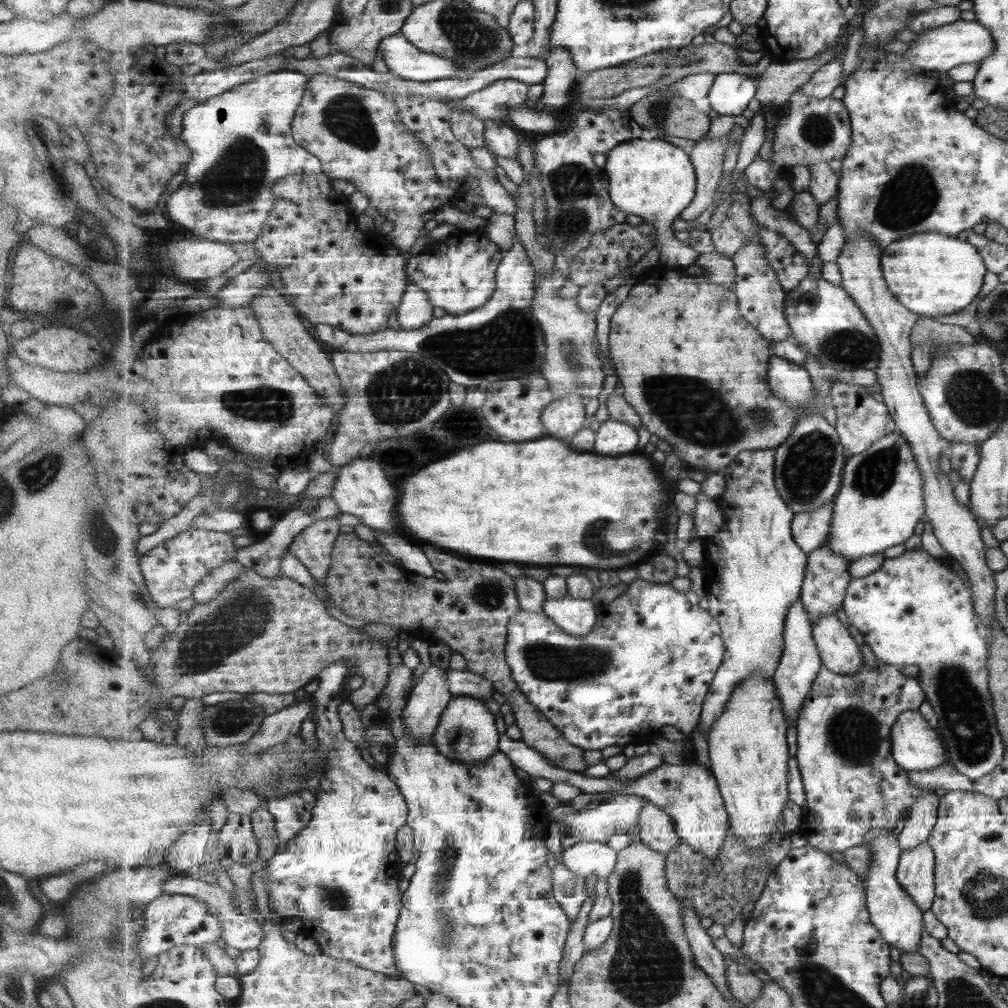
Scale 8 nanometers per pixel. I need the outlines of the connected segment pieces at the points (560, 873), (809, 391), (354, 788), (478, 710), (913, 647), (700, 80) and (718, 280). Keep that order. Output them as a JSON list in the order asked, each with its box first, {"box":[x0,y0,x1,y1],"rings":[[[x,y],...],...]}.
[{"box":[553,857,594,929],"rings":[[[557,857],[557,862],[554,867],[553,896],[561,903],[563,910],[568,914],[572,924],[571,929],[573,929],[573,924],[579,918],[583,902],[589,897],[594,896],[594,893],[587,894],[585,879],[573,874],[564,865],[563,860]]]},{"box":[767,355,816,406],"rings":[[[771,355],[767,379],[772,394],[785,402],[808,406],[816,396],[811,374],[784,358]]]},{"box":[264,663,408,980],"rings":[[[333,663],[328,667],[325,667],[318,676],[319,687],[315,691],[316,696],[316,711],[311,716],[315,724],[315,735],[320,744],[325,747],[327,752],[328,765],[320,780],[318,791],[315,793],[316,803],[312,808],[313,818],[295,839],[283,846],[280,851],[264,860],[264,865],[269,874],[267,874],[267,880],[269,884],[266,884],[266,892],[268,895],[267,907],[272,908],[272,914],[285,917],[299,916],[305,924],[305,931],[312,933],[314,940],[320,944],[322,952],[329,956],[329,958],[345,959],[352,961],[354,964],[359,965],[361,968],[371,970],[375,973],[385,974],[387,978],[393,978],[393,980],[401,980],[401,973],[397,967],[397,959],[395,959],[395,947],[393,947],[393,938],[396,935],[397,923],[400,919],[400,910],[403,906],[402,895],[399,892],[399,879],[401,878],[401,861],[399,860],[399,853],[397,852],[397,837],[399,829],[402,826],[407,825],[408,821],[408,804],[405,795],[400,791],[399,785],[392,779],[389,773],[376,770],[373,766],[370,766],[365,762],[365,758],[359,754],[357,745],[347,740],[344,733],[344,724],[340,717],[340,708],[343,704],[343,696],[341,696],[341,690],[343,690],[343,684],[349,679],[349,668],[343,663]]]},{"box":[434,696,500,766],"rings":[[[459,696],[450,700],[434,736],[434,745],[441,755],[457,760],[467,766],[481,764],[500,752],[500,734],[495,714],[475,697]]]},{"box":[843,549,1004,781],"rings":[[[924,549],[904,551],[898,557],[886,558],[884,566],[869,576],[853,579],[843,608],[849,624],[862,633],[864,644],[872,649],[878,662],[901,670],[917,666],[917,677],[937,717],[937,736],[944,742],[951,766],[970,781],[991,772],[1003,756],[1004,740],[996,727],[992,697],[988,691],[988,640],[980,629],[971,593],[961,582],[961,576],[955,571],[949,572],[939,558],[933,558]]]},{"box":[663,72,716,113],"rings":[[[704,72],[704,73],[697,73],[697,74],[691,74],[684,76],[681,78],[681,80],[678,80],[674,85],[669,85],[668,88],[663,88],[663,89],[668,89],[670,92],[674,92],[674,96],[680,96],[681,98],[686,98],[687,100],[692,100],[698,109],[700,109],[701,112],[703,113],[709,113],[711,112],[712,106],[710,103],[710,98],[709,98],[709,91],[711,90],[711,87],[713,86],[713,83],[715,82],[716,79],[716,74],[713,74],[712,72]]]},{"box":[695,250,736,289],"rings":[[[715,250],[702,253],[695,264],[704,268],[705,278],[712,283],[724,286],[726,289],[735,289],[736,267],[733,258],[729,259]]]}]

